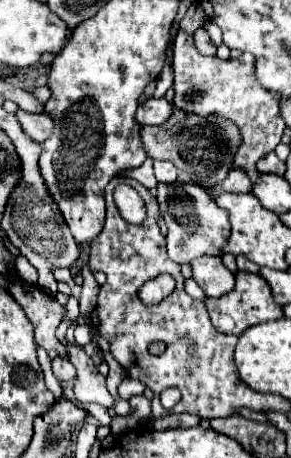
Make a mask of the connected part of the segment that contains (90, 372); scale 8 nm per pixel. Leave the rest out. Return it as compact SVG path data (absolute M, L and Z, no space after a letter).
M72 341L66 343L70 363L76 367L76 397L80 403L98 403L102 407L112 407L112 395L106 389L106 377L96 369L90 355L84 349L74 345Z

